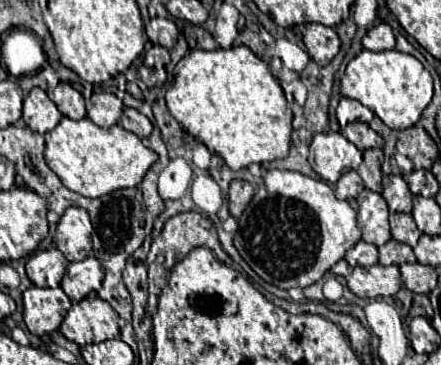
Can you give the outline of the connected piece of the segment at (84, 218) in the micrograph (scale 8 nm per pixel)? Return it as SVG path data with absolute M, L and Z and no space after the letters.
M68 208L56 228L56 248L62 250L62 254L74 262L84 260L92 250L92 224L90 216L84 208Z

